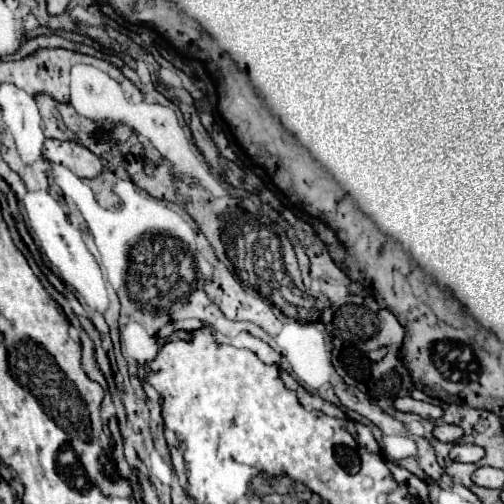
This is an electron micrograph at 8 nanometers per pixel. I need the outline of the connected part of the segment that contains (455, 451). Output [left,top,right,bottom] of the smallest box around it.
[450,443,484,463]

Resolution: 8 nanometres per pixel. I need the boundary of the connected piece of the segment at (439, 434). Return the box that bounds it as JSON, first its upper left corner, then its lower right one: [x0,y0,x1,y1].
[434,423,462,443]

